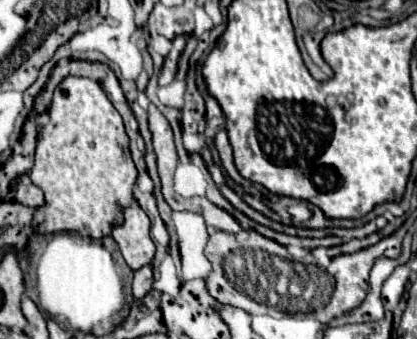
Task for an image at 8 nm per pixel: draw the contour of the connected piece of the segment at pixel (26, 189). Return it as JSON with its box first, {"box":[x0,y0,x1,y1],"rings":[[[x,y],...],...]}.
{"box":[17,174,45,208],"rings":[[[23,174],[19,178],[19,184],[17,184],[17,202],[21,202],[23,206],[31,206],[31,208],[39,208],[39,206],[45,204],[41,188],[37,188],[27,174]]]}

